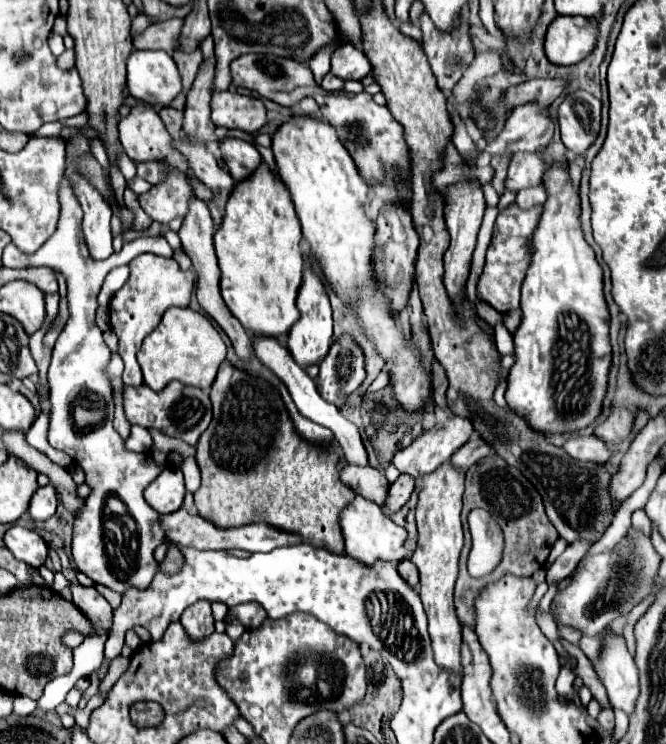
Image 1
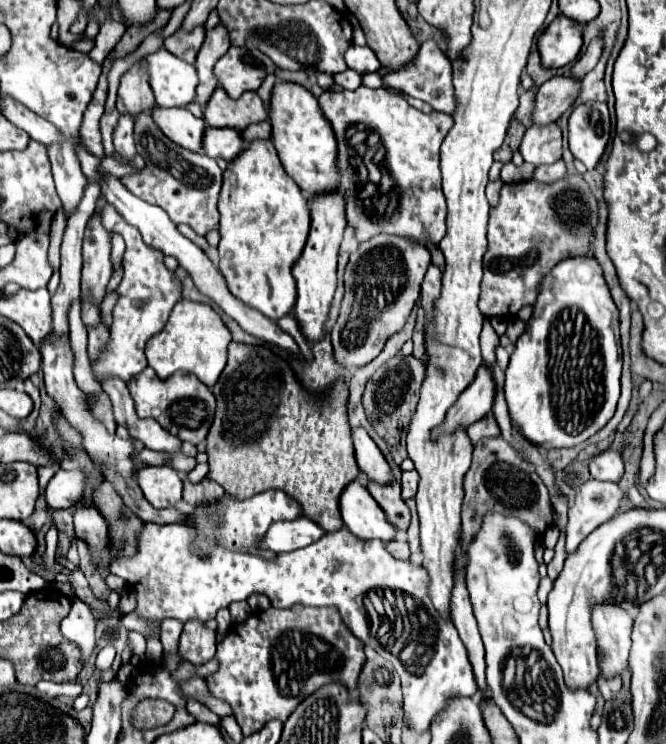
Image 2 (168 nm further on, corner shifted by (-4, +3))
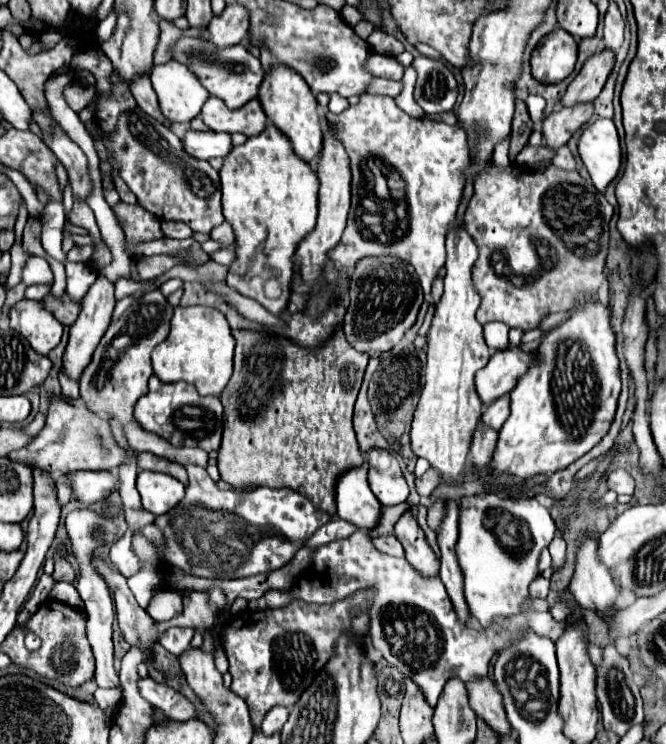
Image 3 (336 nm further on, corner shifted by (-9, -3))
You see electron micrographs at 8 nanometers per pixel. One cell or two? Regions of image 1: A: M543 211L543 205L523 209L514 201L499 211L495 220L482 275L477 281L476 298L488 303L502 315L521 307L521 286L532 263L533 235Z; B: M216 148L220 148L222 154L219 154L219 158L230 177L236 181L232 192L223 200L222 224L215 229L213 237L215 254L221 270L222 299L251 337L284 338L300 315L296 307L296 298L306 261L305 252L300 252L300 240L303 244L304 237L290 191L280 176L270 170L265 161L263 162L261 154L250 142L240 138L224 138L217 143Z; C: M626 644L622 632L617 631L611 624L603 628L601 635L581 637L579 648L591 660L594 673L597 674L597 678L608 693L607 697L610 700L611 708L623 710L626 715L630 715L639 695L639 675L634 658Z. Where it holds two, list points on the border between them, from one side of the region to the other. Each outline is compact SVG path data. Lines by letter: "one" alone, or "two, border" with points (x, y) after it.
A: one
B: two, border (262, 161), (250, 175), (236, 181)
C: two, border (601, 635), (598, 655), (591, 661)

